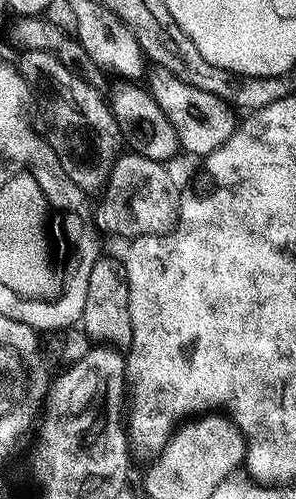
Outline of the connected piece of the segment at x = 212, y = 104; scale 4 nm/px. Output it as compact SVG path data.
M153 65L147 73L147 88L155 103L167 115L167 119L175 127L180 148L194 153L197 159L204 159L211 151L215 151L237 128L238 118L233 118L234 110L215 95L191 87L177 79L175 75L159 65Z

